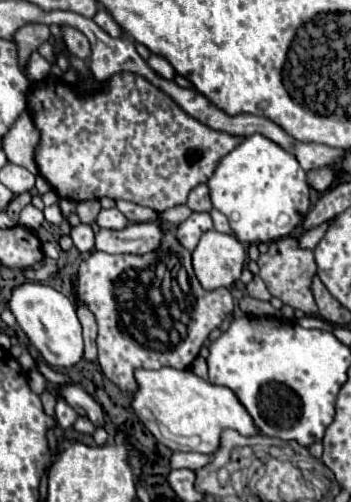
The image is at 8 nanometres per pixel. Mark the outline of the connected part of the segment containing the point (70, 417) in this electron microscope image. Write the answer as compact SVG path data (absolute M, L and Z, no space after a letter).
M58 398L58 404L56 404L56 420L58 420L58 424L62 426L62 428L70 428L70 426L74 426L74 422L76 422L76 418L78 418L78 414L66 404L66 402L62 402L62 398Z

